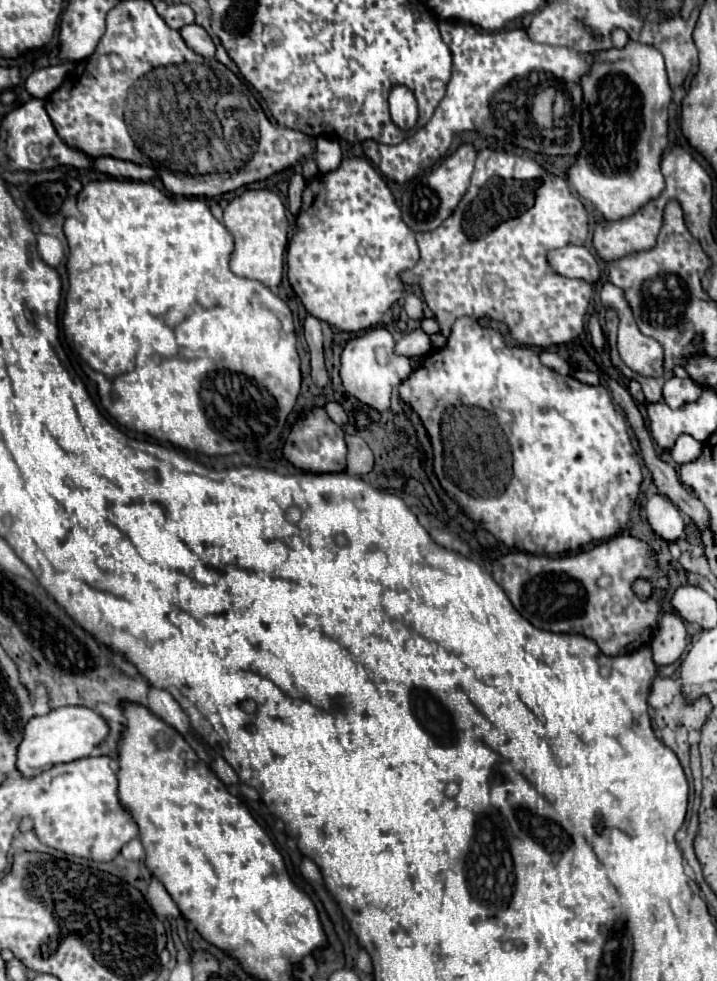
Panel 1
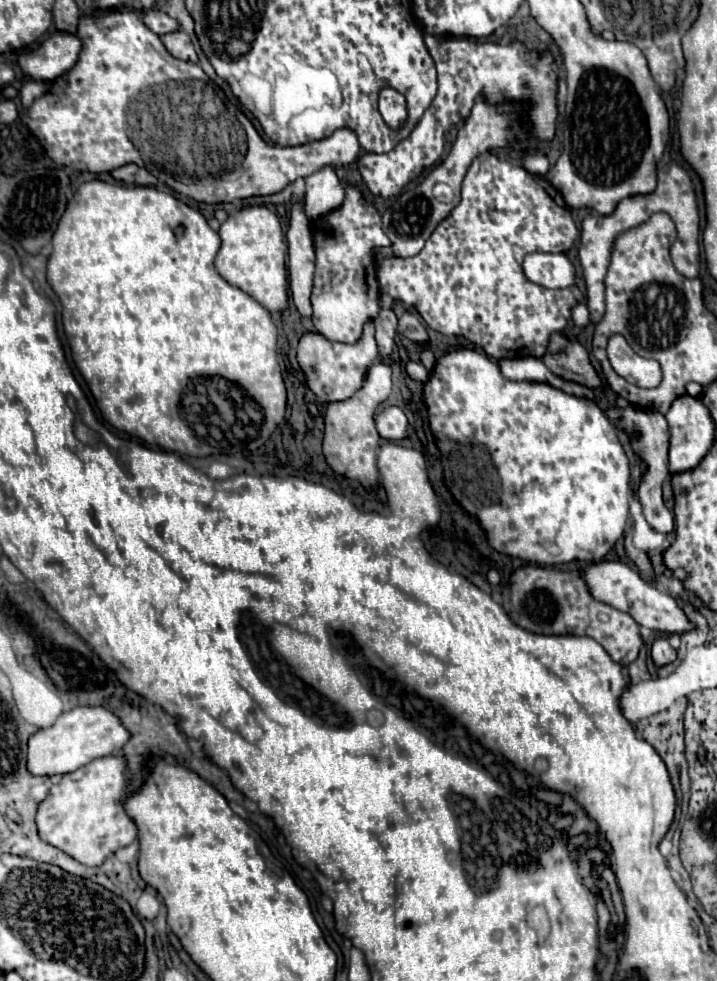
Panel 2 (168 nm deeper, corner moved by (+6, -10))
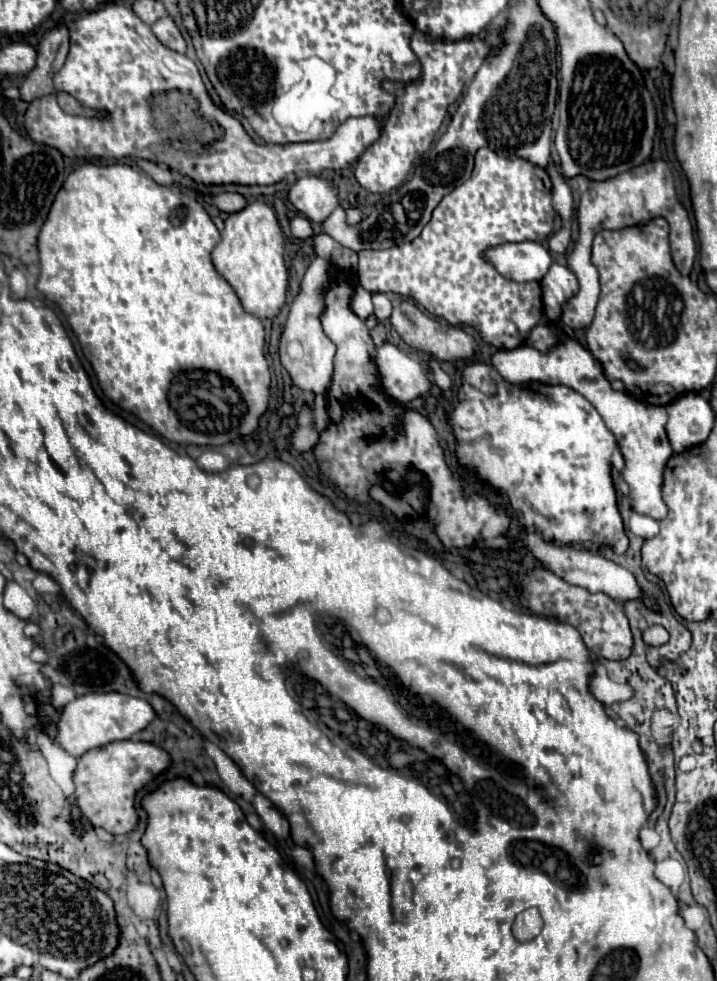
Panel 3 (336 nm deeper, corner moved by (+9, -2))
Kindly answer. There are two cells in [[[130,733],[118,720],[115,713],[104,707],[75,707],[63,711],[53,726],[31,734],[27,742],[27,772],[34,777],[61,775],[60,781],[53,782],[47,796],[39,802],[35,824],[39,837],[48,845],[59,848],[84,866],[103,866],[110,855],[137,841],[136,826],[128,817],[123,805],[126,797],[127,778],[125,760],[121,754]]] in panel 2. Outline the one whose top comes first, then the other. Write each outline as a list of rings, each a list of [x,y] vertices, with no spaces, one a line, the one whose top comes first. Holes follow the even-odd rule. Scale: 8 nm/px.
[[[75,707],[72,710],[63,711],[54,722],[53,726],[38,730],[31,734],[27,742],[27,772],[34,777],[52,777],[56,775],[69,774],[83,768],[95,758],[121,754],[122,747],[127,744],[130,733],[126,731],[123,724],[118,720],[115,713],[104,707]]]
[[[122,754],[95,758],[89,764],[69,774],[63,774],[60,781],[53,782],[47,796],[39,802],[35,815],[35,824],[39,837],[48,845],[59,848],[68,856],[84,866],[103,866],[110,855],[137,841],[136,826],[128,817],[123,805],[126,797],[127,778],[125,777],[125,760]]]

